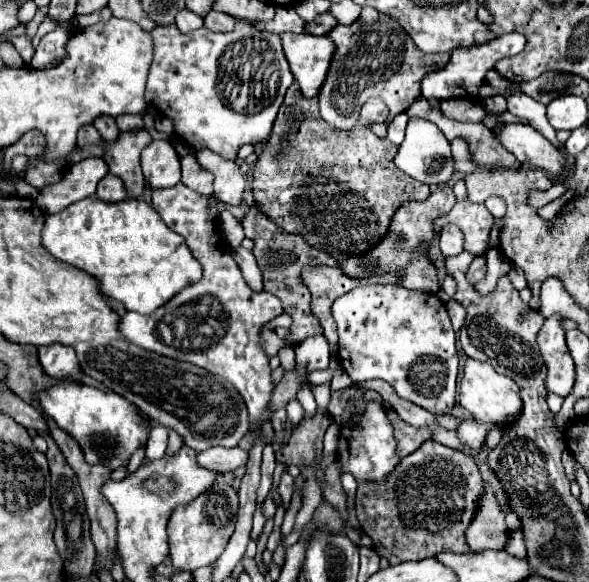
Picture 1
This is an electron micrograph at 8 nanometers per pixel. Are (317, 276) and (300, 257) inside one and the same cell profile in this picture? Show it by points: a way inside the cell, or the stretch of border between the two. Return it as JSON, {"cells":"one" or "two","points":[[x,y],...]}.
{"cells":"two","points":[[323,328],[320,321],[313,316],[311,291],[303,282],[303,270],[307,266],[333,267],[338,265]]}

